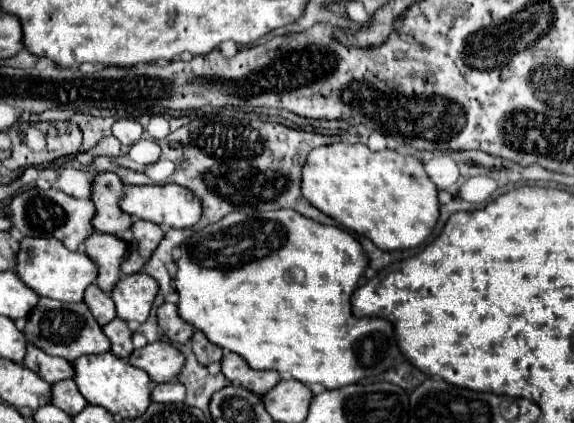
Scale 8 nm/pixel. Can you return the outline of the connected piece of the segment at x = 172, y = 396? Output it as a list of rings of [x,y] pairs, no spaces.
[[[160,383],[152,389],[152,401],[154,403],[180,403],[184,401],[184,387],[182,383]]]

